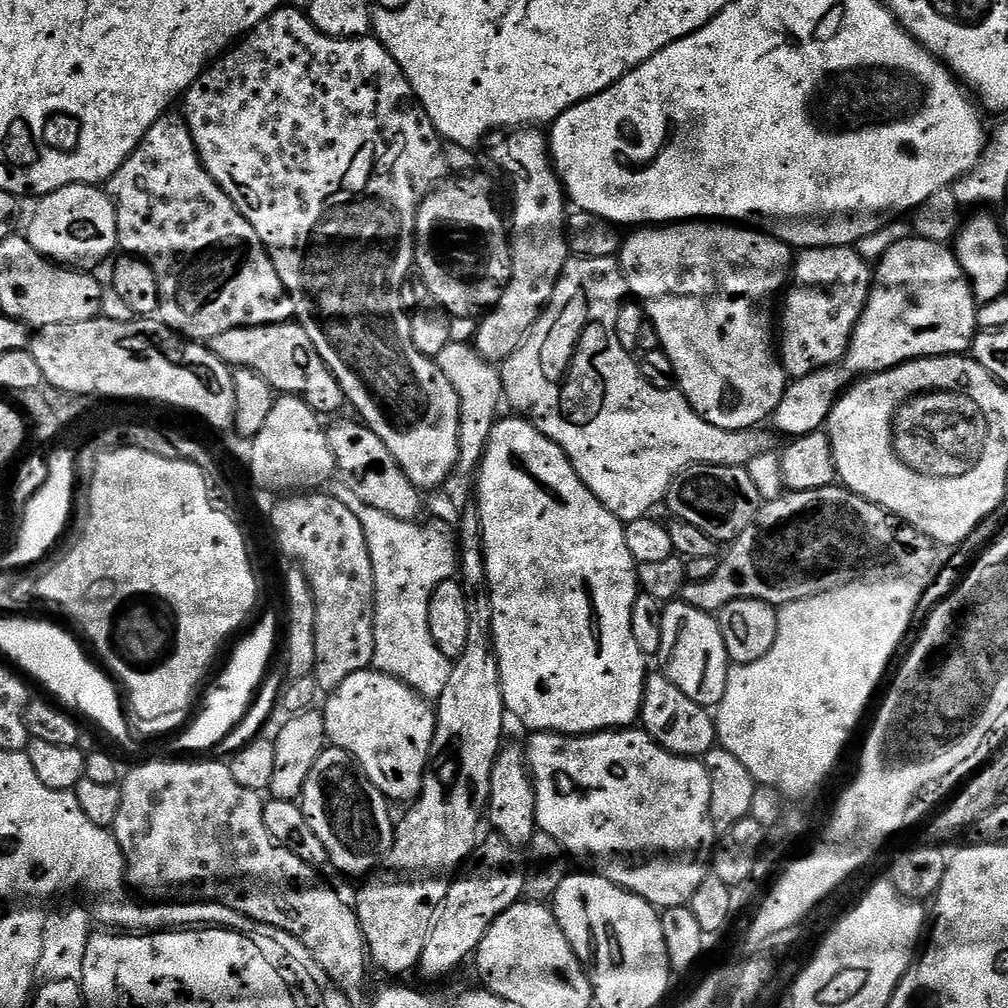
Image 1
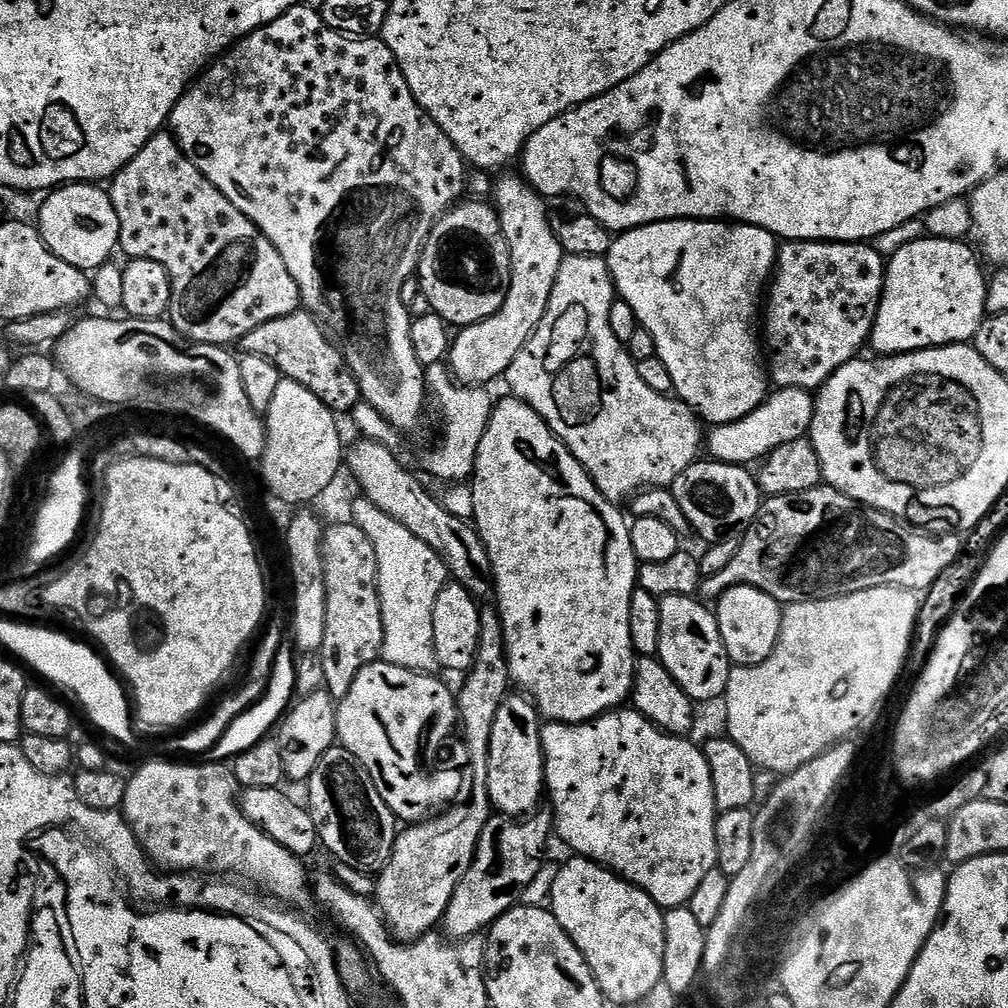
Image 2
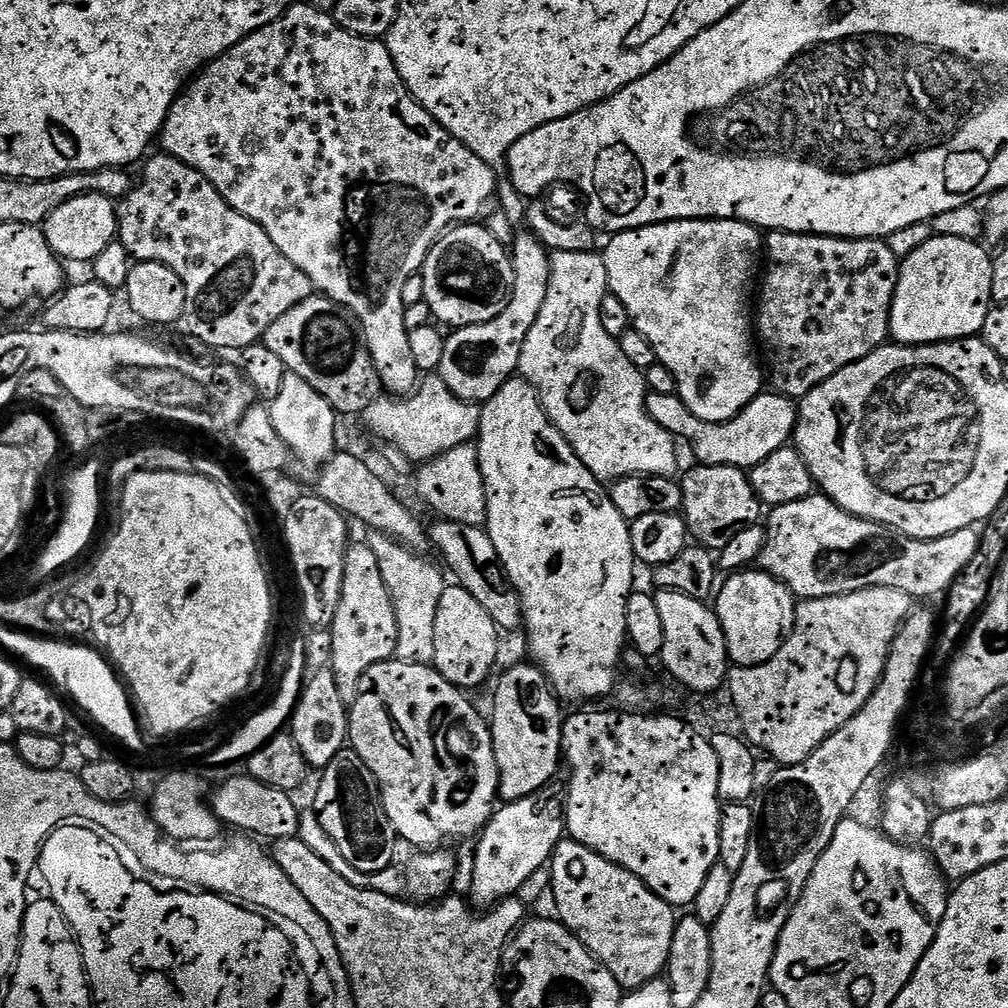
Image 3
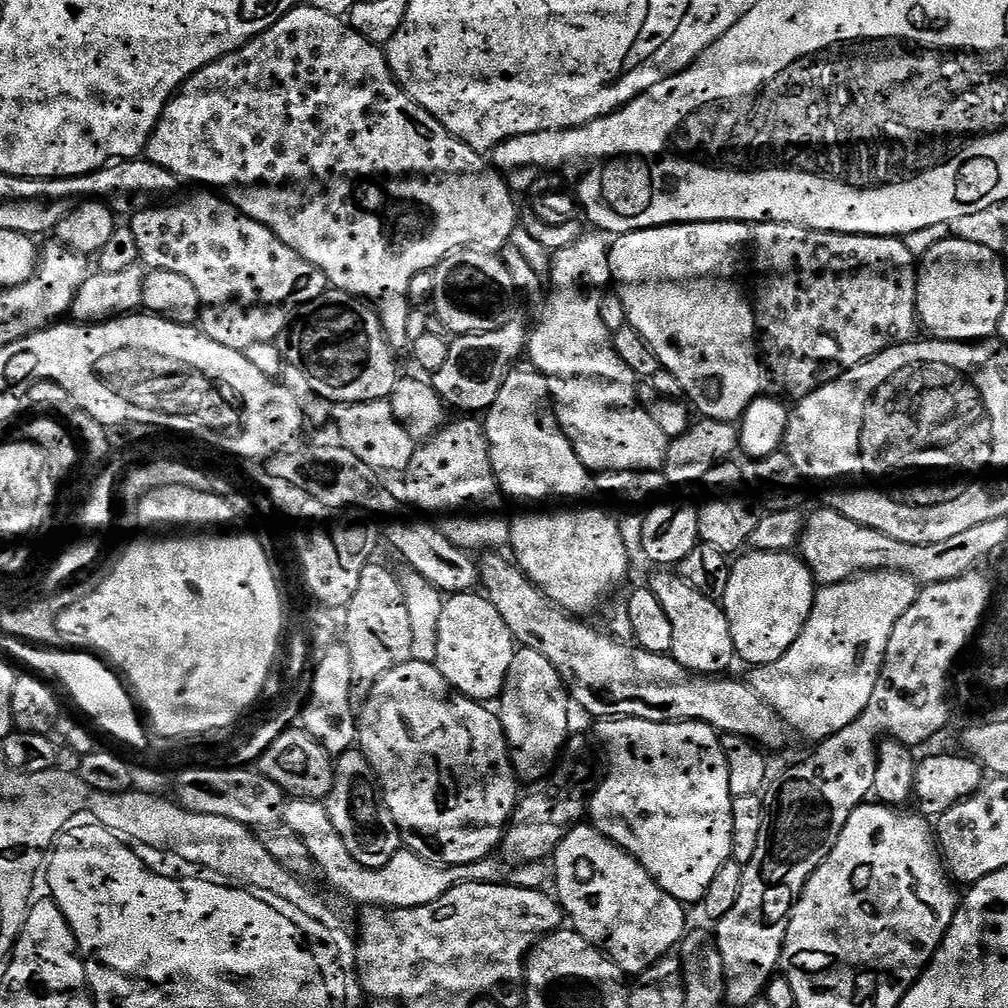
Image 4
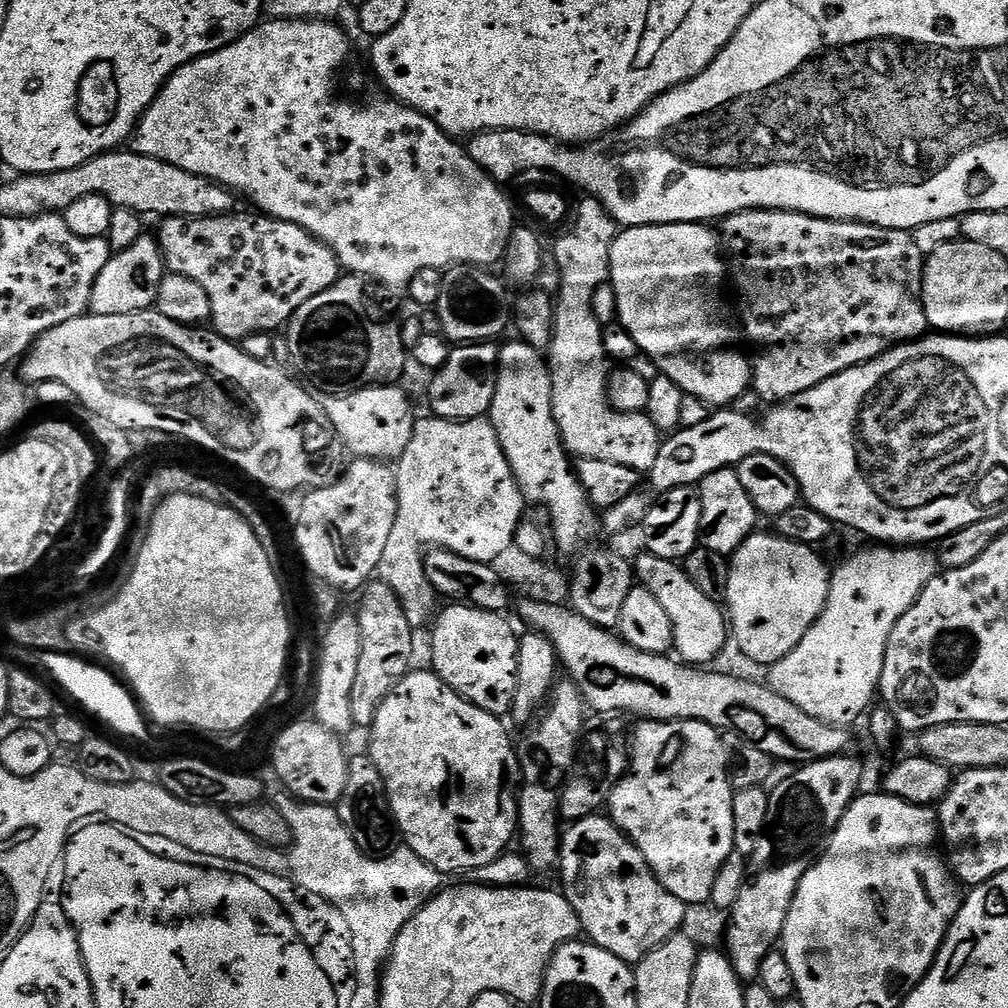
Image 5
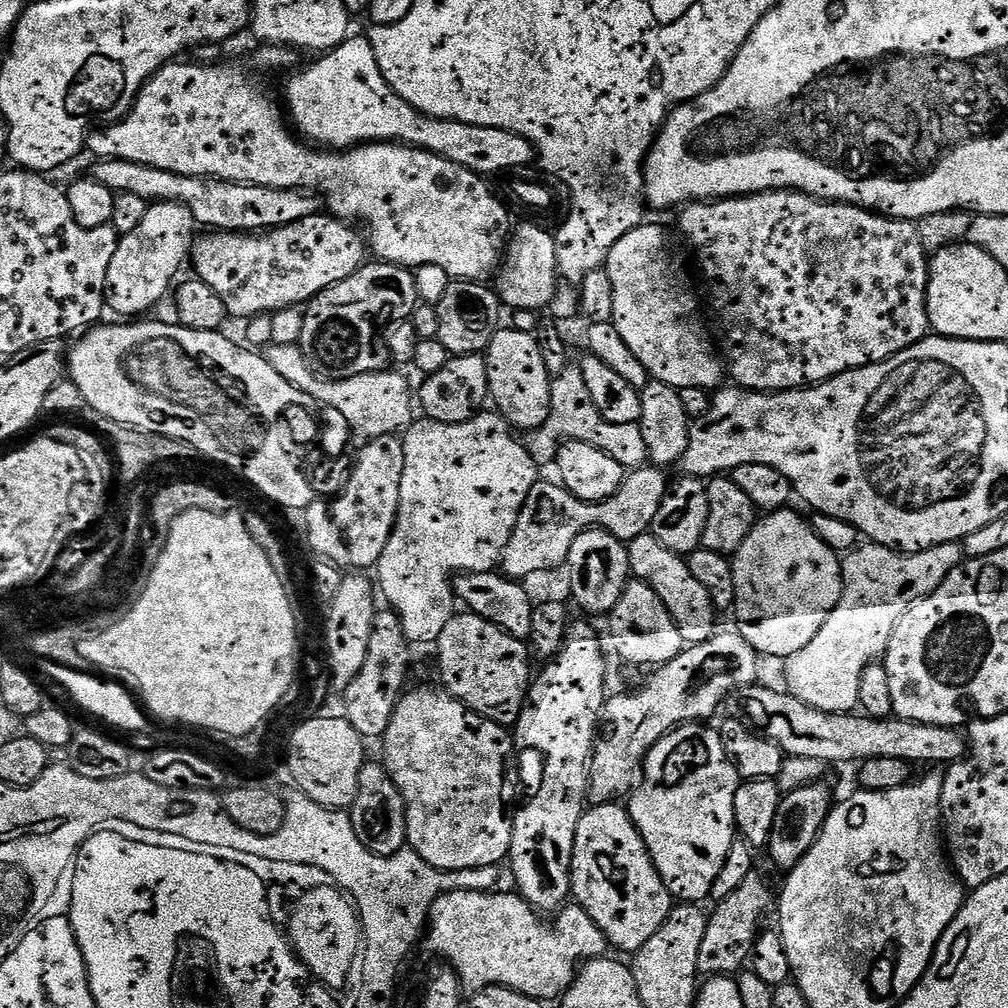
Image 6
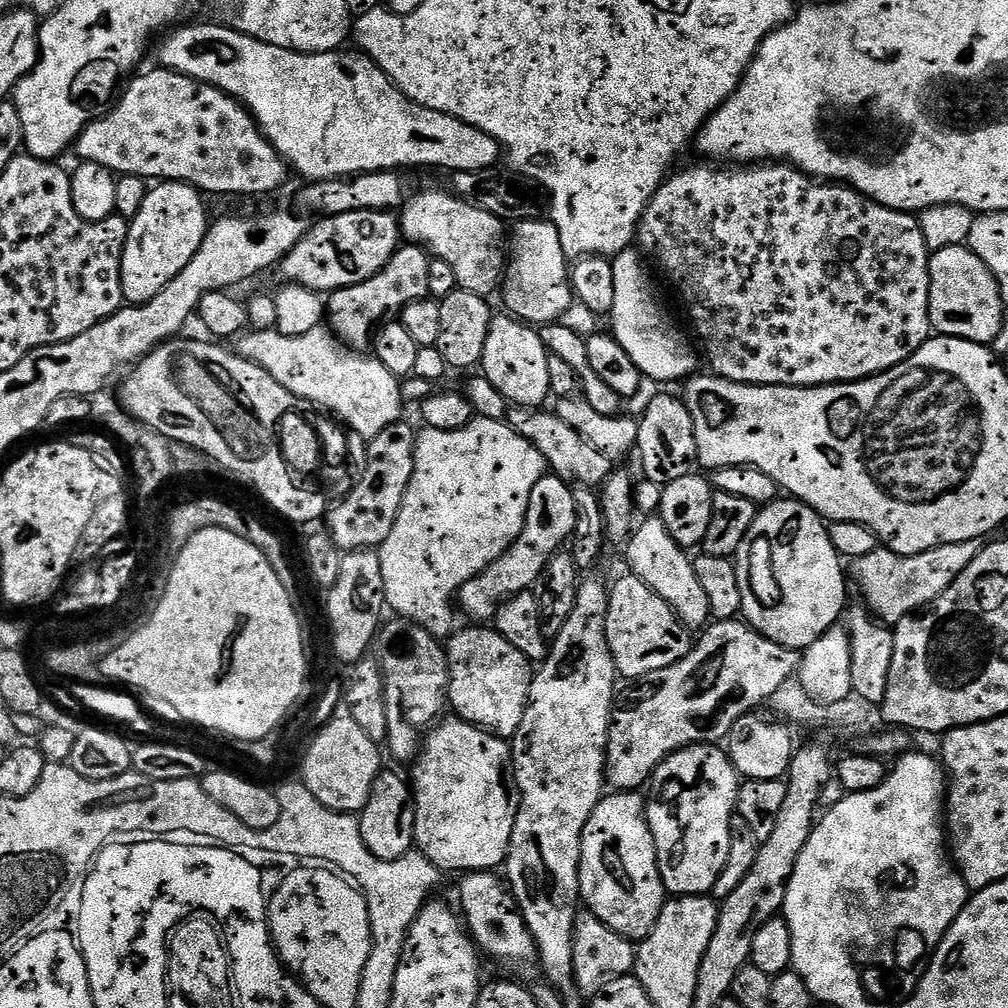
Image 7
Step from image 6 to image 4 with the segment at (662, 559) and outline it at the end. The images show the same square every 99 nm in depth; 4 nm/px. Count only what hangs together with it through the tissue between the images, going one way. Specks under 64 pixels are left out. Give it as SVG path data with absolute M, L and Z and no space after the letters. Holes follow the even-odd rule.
M656 570L646 586L662 602L662 610L666 610L666 618L670 618L670 630L674 634L671 657L686 670L709 678L724 674L736 656L734 638L730 634L730 622L726 618L723 607L717 601L706 598L706 594L698 594L694 586L686 586L681 576L672 570Z

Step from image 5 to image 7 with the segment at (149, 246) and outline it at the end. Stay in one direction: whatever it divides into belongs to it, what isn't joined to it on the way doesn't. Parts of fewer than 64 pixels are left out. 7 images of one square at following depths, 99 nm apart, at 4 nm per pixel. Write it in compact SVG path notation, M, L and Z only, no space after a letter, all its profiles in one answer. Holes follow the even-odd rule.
M160 182L149 187L142 210L128 225L122 254L122 290L129 305L150 302L198 254L210 227L203 199L200 189L191 184Z

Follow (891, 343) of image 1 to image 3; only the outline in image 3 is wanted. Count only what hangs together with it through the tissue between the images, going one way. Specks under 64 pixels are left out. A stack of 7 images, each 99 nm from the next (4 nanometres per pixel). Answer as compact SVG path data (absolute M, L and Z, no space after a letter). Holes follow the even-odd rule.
M934 234L903 257L892 303L891 339L901 346L919 346L979 337L994 307L992 256L987 250L975 240ZM775 390L761 391L734 418L724 424L715 424L700 420L682 402L679 395L667 396L649 391L646 396L648 413L662 430L671 436L684 440L692 447L696 455L695 463L706 466L722 466L728 464L731 468L750 470L758 462L770 458L779 448L785 447L793 439L796 431L798 408L787 396L781 396Z

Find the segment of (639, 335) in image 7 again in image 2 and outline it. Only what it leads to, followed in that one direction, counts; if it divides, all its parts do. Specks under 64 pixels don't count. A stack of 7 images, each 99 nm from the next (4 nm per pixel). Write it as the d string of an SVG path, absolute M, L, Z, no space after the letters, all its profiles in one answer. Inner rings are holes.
M659 220L641 228L629 228L627 232L619 233L613 239L608 251L606 257L608 269L619 299L628 303L630 310L634 310L637 325L647 330L654 338L656 354L662 362L666 362L666 368L670 370L675 395L683 400L700 417L701 421L709 425L734 422L753 412L769 395L770 376L766 371L765 361L762 359L762 344L758 339L758 317L762 312L762 297L765 295L766 285L774 275L777 251L777 237L767 232L765 228L723 220Z

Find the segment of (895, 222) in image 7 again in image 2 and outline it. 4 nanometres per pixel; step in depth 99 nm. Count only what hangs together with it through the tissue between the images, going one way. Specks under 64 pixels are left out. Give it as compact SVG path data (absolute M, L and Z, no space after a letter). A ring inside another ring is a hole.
M790 240L779 245L770 291L766 296L766 311L762 316L766 368L777 389L819 390L839 368L863 353L860 351L869 343L878 314L885 267L885 257L879 256L868 242Z

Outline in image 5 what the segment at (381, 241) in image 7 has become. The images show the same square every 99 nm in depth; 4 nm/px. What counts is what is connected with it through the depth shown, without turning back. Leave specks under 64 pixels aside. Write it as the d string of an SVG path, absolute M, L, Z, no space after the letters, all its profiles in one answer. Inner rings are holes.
M237 211L235 214L229 214L227 216L207 216L206 218L169 216L159 221L160 232L158 231L160 248L164 251L164 262L167 271L177 276L190 278L194 282L198 282L198 286L202 286L202 290L206 290L206 298L210 298L210 310L212 311L211 327L223 340L233 342L244 340L250 334L258 334L259 332L272 334L275 333L275 328L283 329L288 321L291 320L292 315L298 310L298 306L310 302L310 298L314 298L314 294L322 294L322 290L334 286L342 275L342 269L338 258L334 254L334 250L330 250L330 246L326 246L321 240L311 236L306 230L302 230L302 226L298 226L294 222L275 220L273 216L265 216L263 214L251 216L248 212L239 212Z

